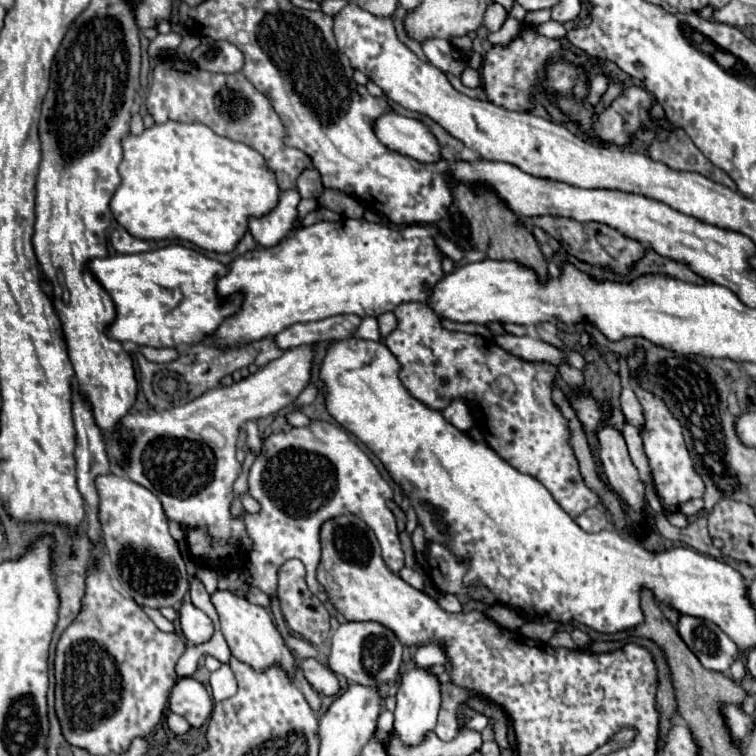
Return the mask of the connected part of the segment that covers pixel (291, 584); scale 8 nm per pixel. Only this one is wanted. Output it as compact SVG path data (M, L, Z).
M287 560L279 568L279 576L277 576L277 598L279 598L281 612L283 612L287 624L291 626L293 632L301 634L311 644L321 644L321 642L325 642L329 638L329 612L315 598L315 594L309 592L307 584L305 584L305 566L303 566L301 560Z

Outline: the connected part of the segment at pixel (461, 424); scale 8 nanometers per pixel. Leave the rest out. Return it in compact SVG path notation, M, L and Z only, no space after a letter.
M451 400L451 404L441 412L445 420L449 420L455 428L467 432L473 426L473 416L463 400Z

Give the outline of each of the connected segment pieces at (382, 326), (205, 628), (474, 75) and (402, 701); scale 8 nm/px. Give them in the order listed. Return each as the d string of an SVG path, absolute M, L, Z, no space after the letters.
M393 312L381 314L381 316L377 318L377 322L379 322L379 332L381 332L381 334L391 334L391 332L395 330L395 324L397 324Z
M183 600L177 612L179 612L179 626L189 644L199 644L207 640L207 636L211 636L213 624L209 616L203 610L199 610L197 606L193 606L193 602Z
M465 68L465 72L463 72L463 76L461 76L461 82L467 86L467 88L477 88L477 86L481 86L481 76L479 76L479 72L475 70L475 68Z
M407 666L401 674L401 686L397 690L397 708L395 708L395 732L401 736L405 744L417 744L427 730L435 728L437 712L439 712L441 696L439 696L439 678L431 672L431 668Z

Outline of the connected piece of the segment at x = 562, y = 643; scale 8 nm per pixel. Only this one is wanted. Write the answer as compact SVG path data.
M565 630L555 632L555 634L553 634L553 638L549 640L549 644L551 644L551 646L555 646L555 648L569 648L569 650L575 650L575 648L577 648L577 646L573 644L573 640L571 640L569 632L565 632Z

